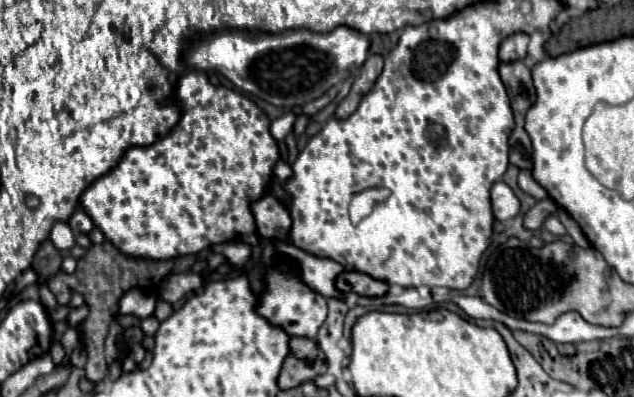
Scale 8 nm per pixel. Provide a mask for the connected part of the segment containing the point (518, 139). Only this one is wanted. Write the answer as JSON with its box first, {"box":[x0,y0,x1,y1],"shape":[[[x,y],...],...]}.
{"box":[499,60,535,158],"shape":[[[519,60],[519,62],[501,62],[499,64],[499,76],[507,88],[507,94],[511,98],[511,108],[513,108],[513,116],[515,116],[515,130],[511,132],[511,148],[513,146],[521,146],[525,158],[531,156],[531,140],[523,128],[525,124],[525,114],[529,110],[529,106],[533,104],[535,98],[535,88],[531,82],[531,70]]]}

